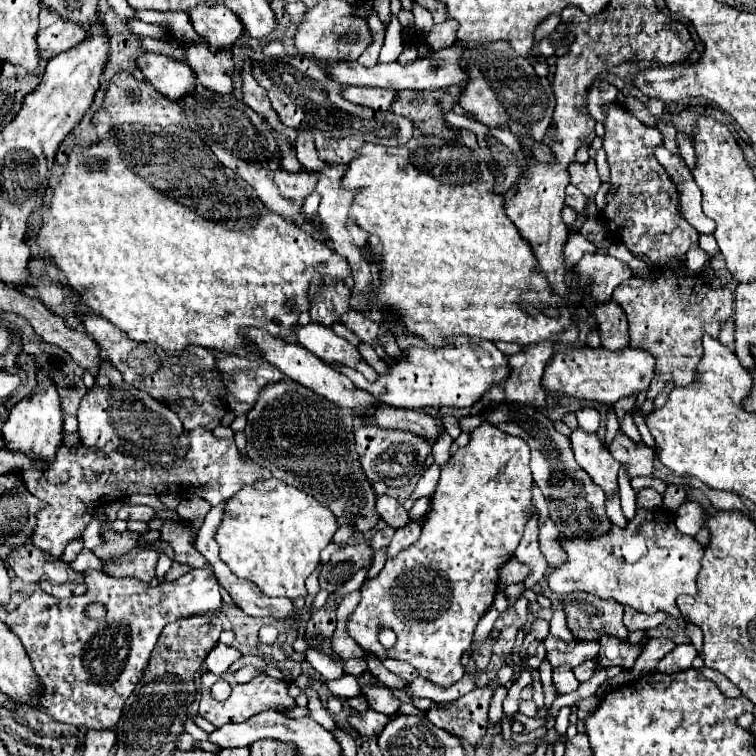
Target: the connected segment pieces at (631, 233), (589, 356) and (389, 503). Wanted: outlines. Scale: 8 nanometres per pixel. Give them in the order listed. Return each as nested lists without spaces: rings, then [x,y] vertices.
[[[618,103],[606,107],[604,127],[604,151],[608,155],[612,183],[618,189],[614,197],[608,197],[602,213],[608,229],[634,255],[646,255],[658,267],[666,265],[672,257],[684,257],[690,245],[698,243],[698,231],[680,215],[676,185],[654,157],[654,147],[662,145],[662,133],[642,125]]]
[[[572,349],[570,353],[558,353],[548,363],[542,385],[548,391],[560,391],[574,399],[590,399],[600,401],[604,405],[614,405],[622,397],[638,395],[650,387],[652,377],[656,375],[656,359],[640,349],[624,349],[624,351],[606,351],[606,349]]]
[[[378,495],[376,497],[376,513],[380,519],[384,519],[388,525],[392,525],[394,529],[404,527],[410,523],[406,509],[402,507],[402,503],[390,495]]]

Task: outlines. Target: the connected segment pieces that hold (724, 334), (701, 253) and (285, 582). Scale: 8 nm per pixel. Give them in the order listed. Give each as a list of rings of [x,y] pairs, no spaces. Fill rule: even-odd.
[[[728,319],[726,323],[722,323],[722,331],[718,335],[718,341],[722,345],[726,345],[730,351],[734,349],[734,323],[732,323],[732,319]]]
[[[698,245],[692,247],[692,251],[688,251],[688,255],[686,255],[686,267],[690,273],[700,273],[704,263],[708,263],[708,261],[710,261],[708,253],[704,249],[700,249]]]
[[[262,479],[242,487],[228,501],[216,541],[220,545],[220,559],[234,575],[256,583],[264,595],[294,601],[308,595],[304,581],[318,569],[320,551],[332,541],[336,529],[334,513],[312,495],[278,479]]]

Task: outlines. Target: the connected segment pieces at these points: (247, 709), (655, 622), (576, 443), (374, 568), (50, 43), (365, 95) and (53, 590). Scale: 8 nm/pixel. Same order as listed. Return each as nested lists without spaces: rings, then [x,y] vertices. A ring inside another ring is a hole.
[[[246,655],[246,657],[240,657],[236,663],[232,663],[230,669],[228,669],[226,673],[222,673],[222,675],[214,675],[214,673],[210,673],[210,671],[202,673],[202,675],[200,675],[200,685],[202,685],[200,715],[202,715],[206,721],[210,721],[212,725],[222,727],[222,725],[226,725],[226,723],[242,723],[242,721],[250,719],[254,713],[260,713],[260,711],[266,711],[266,709],[292,707],[292,705],[294,705],[294,699],[288,695],[286,683],[284,683],[282,679],[276,679],[276,677],[270,677],[270,675],[262,673],[262,667],[264,667],[264,659],[262,659],[262,657]],[[244,665],[254,665],[260,673],[258,673],[258,677],[254,677],[252,681],[248,681],[248,683],[244,683],[244,685],[238,685],[238,683],[234,681],[234,673],[236,673],[240,667],[244,667]],[[218,679],[228,681],[230,687],[232,687],[232,693],[230,693],[230,697],[228,697],[226,701],[216,701],[216,699],[212,697],[212,693],[210,693],[212,685],[214,685]]]
[[[624,607],[624,625],[634,631],[634,629],[652,629],[658,627],[662,621],[666,621],[668,615],[664,613],[654,613],[654,615],[644,615],[640,611],[632,611],[632,607]]]
[[[580,427],[572,431],[570,443],[578,465],[592,477],[596,485],[602,487],[606,497],[614,497],[618,493],[620,463],[616,463],[616,459],[596,435],[590,435]]]
[[[382,547],[382,549],[378,549],[376,553],[374,553],[374,559],[372,559],[372,565],[370,565],[370,571],[368,571],[368,579],[370,577],[376,577],[376,573],[380,571],[380,567],[384,567],[384,563],[386,563],[386,547]]]
[[[58,19],[54,25],[40,29],[40,35],[36,41],[38,41],[38,47],[44,51],[50,49],[52,53],[62,53],[62,51],[68,51],[70,47],[78,45],[84,39],[84,35],[86,35],[84,29]]]
[[[344,87],[342,89],[344,99],[376,109],[376,111],[388,111],[392,105],[392,99],[396,99],[396,91],[380,91],[380,87]]]
[[[40,583],[40,587],[42,587],[42,591],[54,595],[56,599],[68,599],[68,597],[72,597],[72,595],[82,595],[82,593],[86,591],[84,585],[70,585],[70,583],[68,583],[68,585],[50,585],[50,583]]]

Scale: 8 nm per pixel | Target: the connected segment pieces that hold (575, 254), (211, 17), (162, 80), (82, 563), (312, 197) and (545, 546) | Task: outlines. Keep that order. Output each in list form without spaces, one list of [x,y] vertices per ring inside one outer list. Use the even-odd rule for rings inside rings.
[[[568,231],[568,241],[562,249],[562,255],[564,255],[564,261],[566,261],[566,267],[572,269],[572,259],[580,259],[584,253],[592,251],[592,243],[586,241],[586,237],[580,233],[580,231]]]
[[[222,3],[216,5],[198,5],[188,11],[196,33],[208,43],[210,51],[224,51],[234,47],[234,43],[246,35],[244,25],[228,7]]]
[[[142,53],[138,57],[138,67],[146,79],[172,101],[182,101],[184,95],[192,95],[196,87],[196,75],[186,63],[174,61],[164,55]]]
[[[80,551],[78,557],[70,563],[70,567],[76,571],[76,573],[82,573],[86,569],[98,569],[102,571],[102,561],[92,553],[92,551]]]
[[[315,191],[308,195],[302,207],[302,215],[304,215],[306,219],[309,219],[315,212],[317,212],[320,201],[321,196]]]
[[[550,519],[540,527],[540,551],[544,553],[550,567],[560,567],[568,559],[562,547],[562,535]]]

